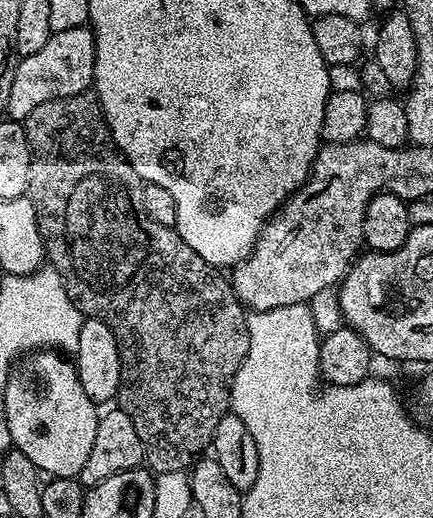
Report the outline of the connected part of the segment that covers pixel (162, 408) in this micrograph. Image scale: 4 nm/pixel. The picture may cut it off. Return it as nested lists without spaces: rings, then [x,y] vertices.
[[[93,91],[78,93],[77,95],[69,95],[61,99],[49,99],[49,103],[41,103],[41,107],[33,107],[33,111],[29,111],[25,122],[27,131],[27,142],[31,148],[31,166],[29,167],[29,183],[27,184],[26,196],[29,198],[29,204],[37,211],[37,227],[41,231],[41,239],[45,250],[46,260],[49,262],[50,268],[59,272],[59,277],[63,281],[64,287],[67,289],[69,299],[79,308],[84,318],[92,317],[101,323],[105,323],[105,327],[109,327],[109,331],[113,331],[115,342],[119,348],[119,392],[117,394],[118,408],[125,411],[125,415],[129,415],[129,419],[133,419],[133,428],[137,431],[137,439],[141,439],[141,447],[143,448],[143,459],[146,468],[150,469],[152,474],[158,475],[165,472],[181,472],[190,470],[194,466],[197,458],[210,446],[211,440],[215,438],[217,431],[217,423],[221,423],[221,419],[231,408],[231,384],[237,375],[237,371],[241,367],[241,363],[245,359],[245,355],[249,351],[249,327],[247,326],[248,314],[245,312],[245,306],[239,302],[239,296],[235,293],[235,288],[231,285],[230,280],[226,276],[223,277],[216,266],[205,263],[205,259],[201,259],[201,255],[197,255],[197,251],[193,251],[193,247],[189,247],[189,243],[185,243],[181,239],[178,228],[169,225],[158,225],[153,223],[153,219],[149,219],[149,215],[145,211],[145,203],[141,199],[141,191],[145,182],[137,175],[137,171],[133,171],[133,167],[123,158],[123,153],[115,145],[115,140],[111,138],[110,131],[107,130],[107,120],[103,118],[103,108],[99,102],[99,96]]]

